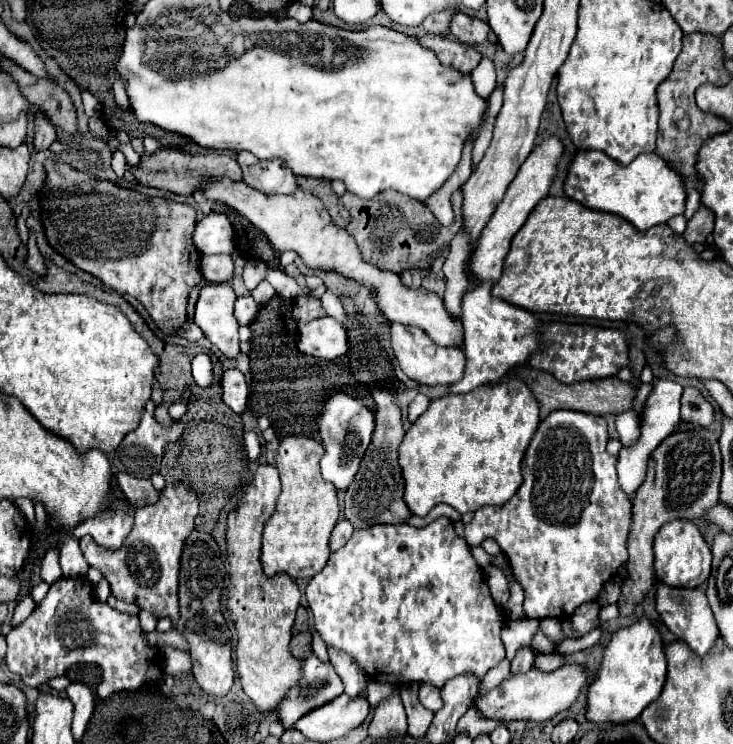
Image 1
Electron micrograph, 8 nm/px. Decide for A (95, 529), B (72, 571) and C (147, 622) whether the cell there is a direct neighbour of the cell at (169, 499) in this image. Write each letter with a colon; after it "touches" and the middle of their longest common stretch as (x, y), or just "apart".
A: touches (107, 547)
B: touches (82, 553)
C: touches (151, 611)

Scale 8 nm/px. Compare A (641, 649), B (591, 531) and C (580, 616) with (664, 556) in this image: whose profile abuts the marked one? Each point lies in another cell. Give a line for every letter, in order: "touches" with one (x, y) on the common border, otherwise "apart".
A: apart
B: apart
C: apart

